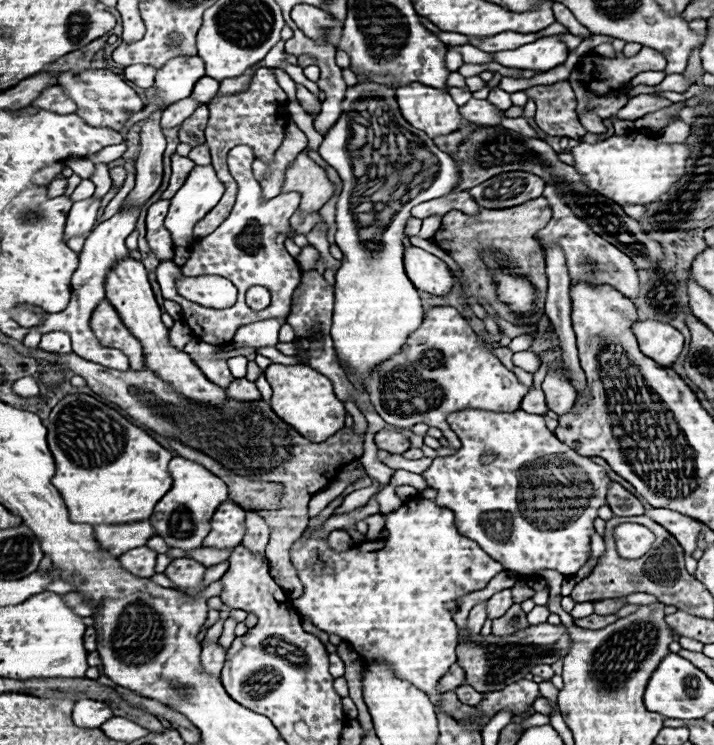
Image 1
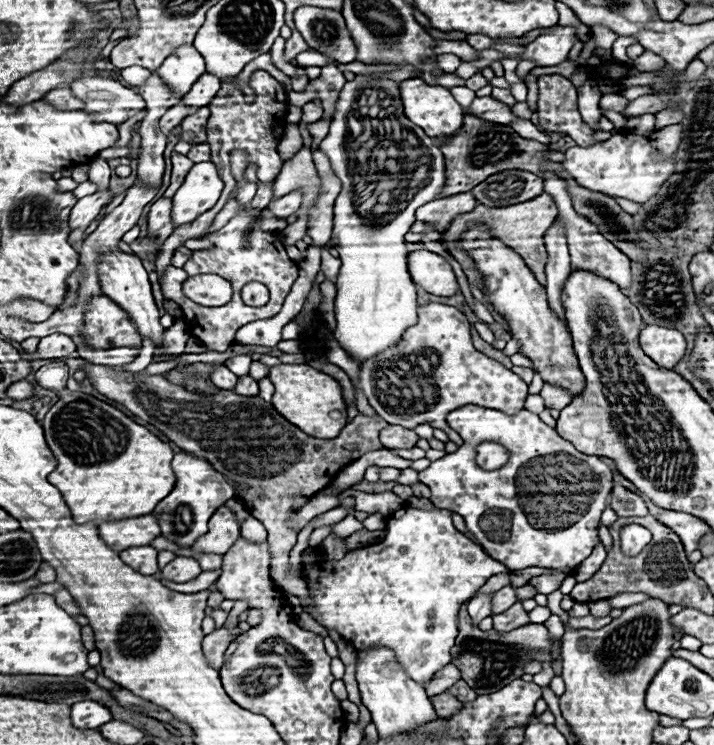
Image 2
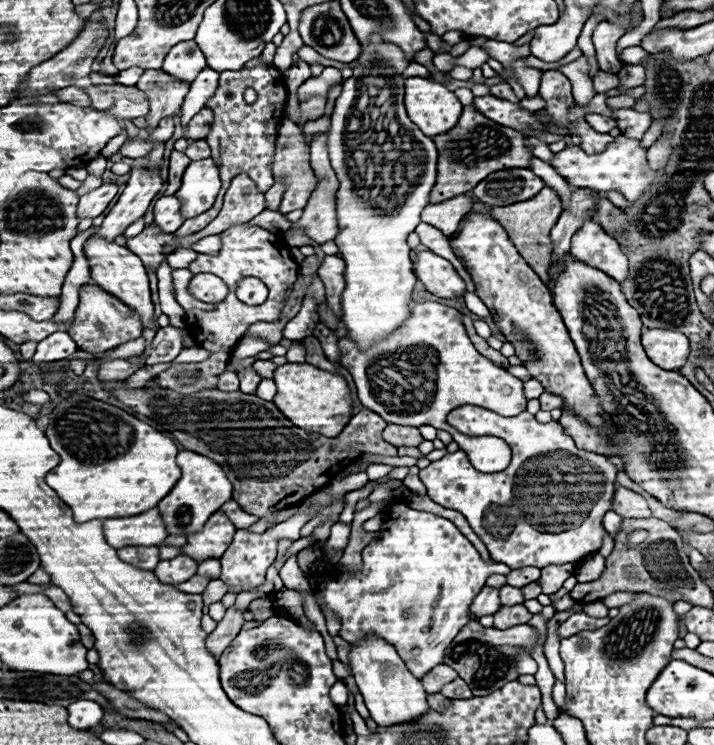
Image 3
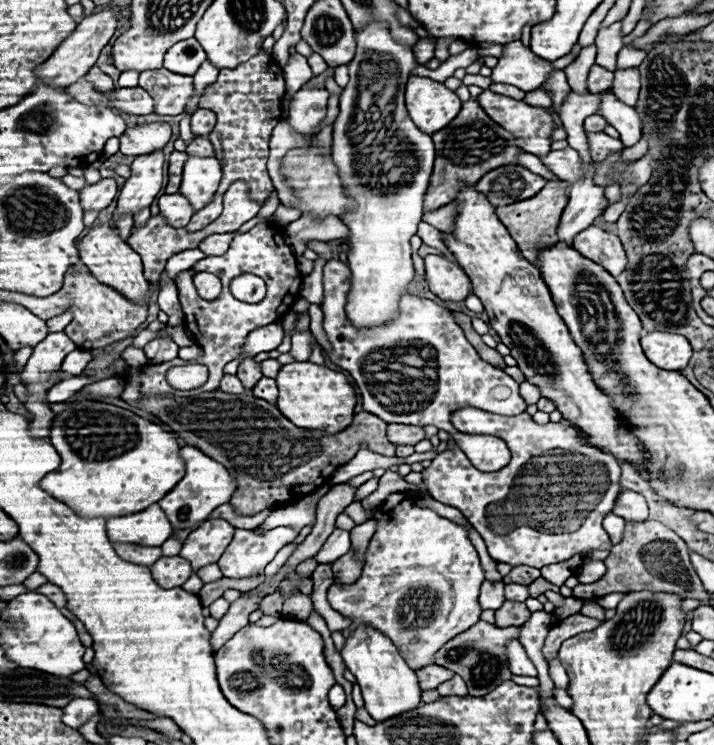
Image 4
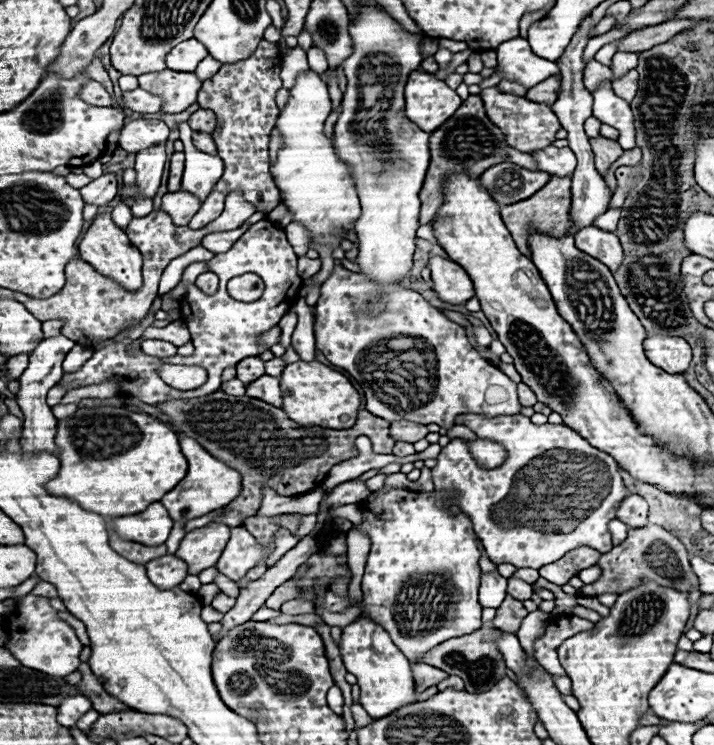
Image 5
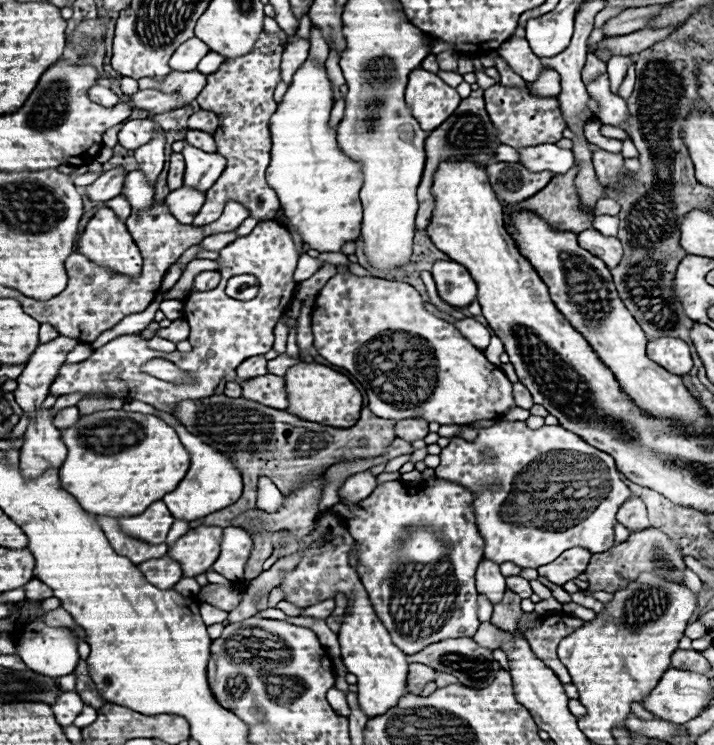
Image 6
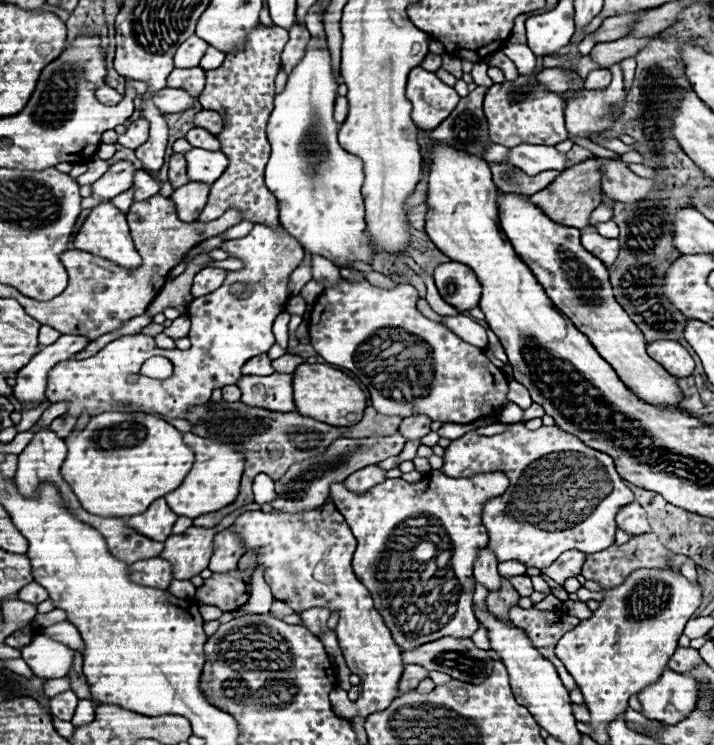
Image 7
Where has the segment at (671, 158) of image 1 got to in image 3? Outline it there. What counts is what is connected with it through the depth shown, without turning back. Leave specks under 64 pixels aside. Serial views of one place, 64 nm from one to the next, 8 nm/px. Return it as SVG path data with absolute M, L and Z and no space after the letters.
M618 136L614 144L610 144L602 154L594 154L594 156L586 154L578 146L564 148L562 152L556 152L548 164L560 176L564 176L564 180L568 180L568 184L572 184L572 186L586 186L586 188L594 188L598 192L620 190L628 202L638 200L638 196L642 196L646 192L648 184L652 184L652 180L656 176L660 176L660 172L646 168L646 150L640 148L640 142L628 140L624 136Z

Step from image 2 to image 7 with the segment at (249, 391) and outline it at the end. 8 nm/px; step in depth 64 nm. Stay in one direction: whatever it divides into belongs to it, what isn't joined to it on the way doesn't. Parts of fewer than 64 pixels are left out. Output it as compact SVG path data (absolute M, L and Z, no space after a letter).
M260 354L250 358L244 366L242 366L242 374L258 374L258 376L268 376L272 374L272 360L268 358L268 354Z

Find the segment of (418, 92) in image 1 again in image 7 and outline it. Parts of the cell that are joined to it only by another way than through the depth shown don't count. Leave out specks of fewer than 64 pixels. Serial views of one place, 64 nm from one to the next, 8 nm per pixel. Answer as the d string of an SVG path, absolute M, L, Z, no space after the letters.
M420 66L412 68L408 74L406 96L412 102L412 120L424 130L434 130L444 122L460 100L452 86Z

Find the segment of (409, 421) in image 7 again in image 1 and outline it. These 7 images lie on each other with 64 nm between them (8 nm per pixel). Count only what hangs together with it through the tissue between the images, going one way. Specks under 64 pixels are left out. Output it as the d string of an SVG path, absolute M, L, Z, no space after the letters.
M394 426L382 428L376 434L374 442L376 442L376 446L380 450L388 450L390 454L402 454L402 452L406 452L410 448L410 438L404 436L404 434L400 434Z

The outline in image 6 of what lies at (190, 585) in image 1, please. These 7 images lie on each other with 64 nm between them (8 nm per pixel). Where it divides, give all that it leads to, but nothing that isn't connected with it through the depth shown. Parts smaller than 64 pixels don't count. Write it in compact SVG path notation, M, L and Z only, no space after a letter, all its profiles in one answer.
M168 556L146 560L138 564L138 568L144 574L144 578L160 590L170 590L182 578L180 564L176 560L170 560Z

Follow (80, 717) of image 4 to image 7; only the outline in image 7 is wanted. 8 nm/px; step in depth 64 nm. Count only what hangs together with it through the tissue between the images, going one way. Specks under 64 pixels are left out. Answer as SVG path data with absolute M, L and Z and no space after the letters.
M66 690L66 692L50 698L50 712L60 720L72 720L76 706L78 706L78 698L72 690Z

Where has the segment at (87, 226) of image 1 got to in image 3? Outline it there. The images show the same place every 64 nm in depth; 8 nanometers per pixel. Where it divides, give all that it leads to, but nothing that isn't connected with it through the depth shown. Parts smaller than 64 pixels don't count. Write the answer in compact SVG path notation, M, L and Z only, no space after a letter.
M102 184L96 190L90 190L88 194L80 196L78 202L78 218L96 218L100 216L108 204L112 202L112 198L118 194L118 186L116 184Z

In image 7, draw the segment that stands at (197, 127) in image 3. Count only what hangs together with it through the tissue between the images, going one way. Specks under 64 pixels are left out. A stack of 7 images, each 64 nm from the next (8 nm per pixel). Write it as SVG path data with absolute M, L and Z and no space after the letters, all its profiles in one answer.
M202 110L194 116L194 124L200 128L206 128L208 132L212 132L214 136L218 136L222 132L222 118L218 112L214 110Z

